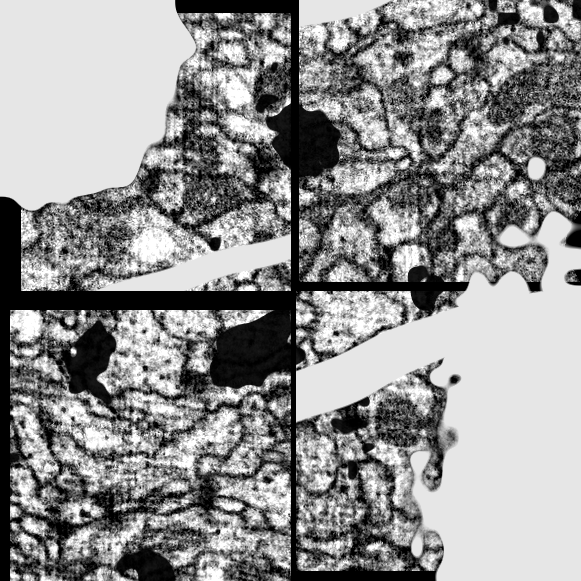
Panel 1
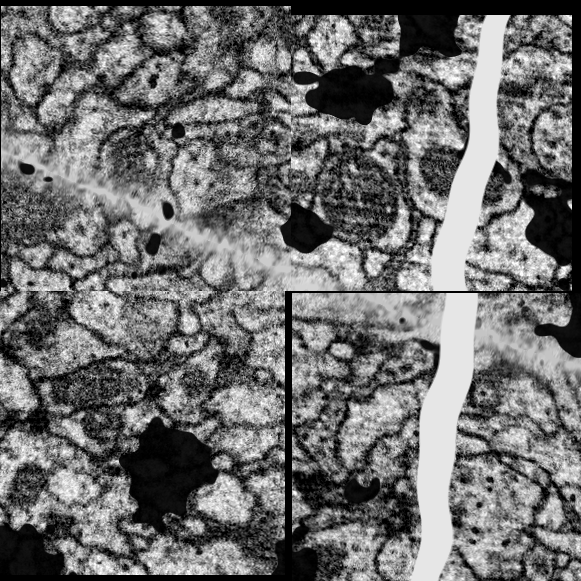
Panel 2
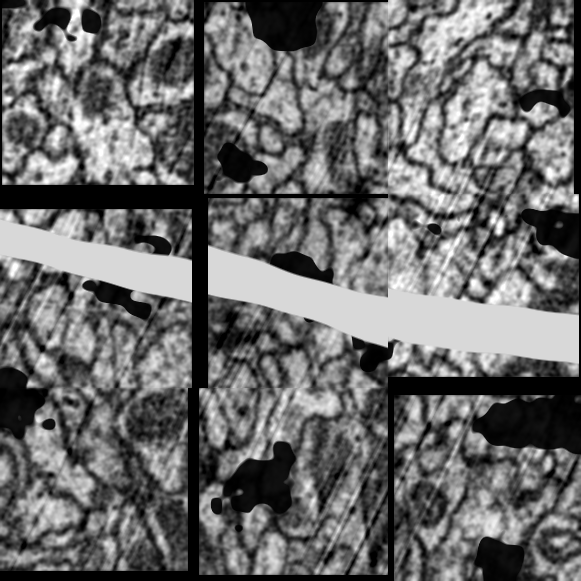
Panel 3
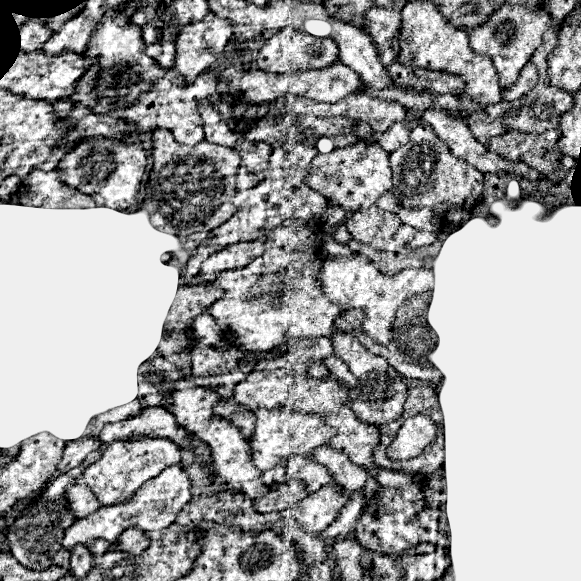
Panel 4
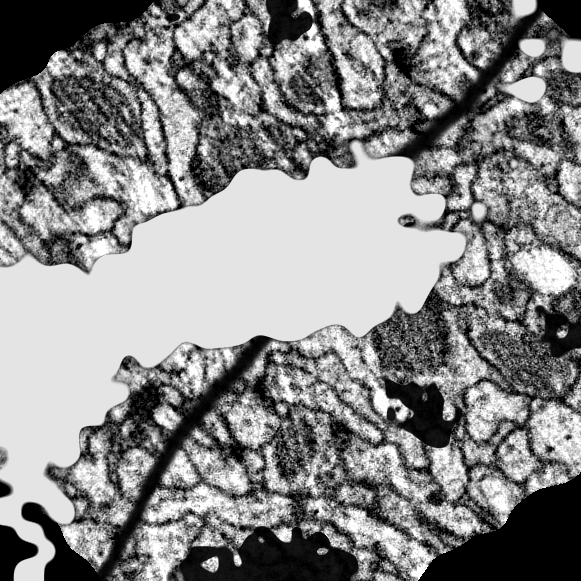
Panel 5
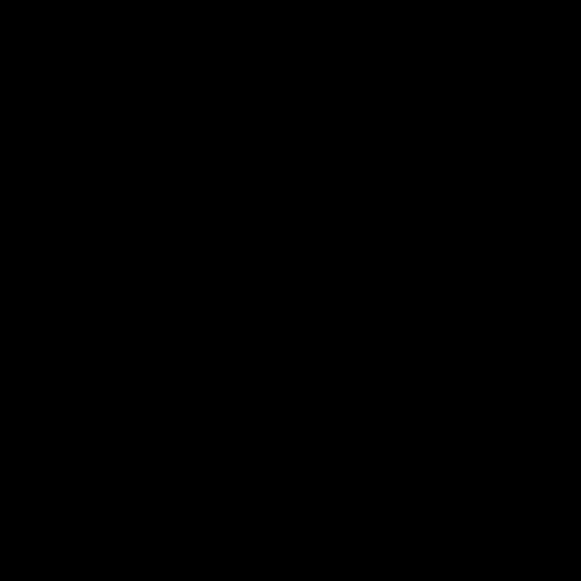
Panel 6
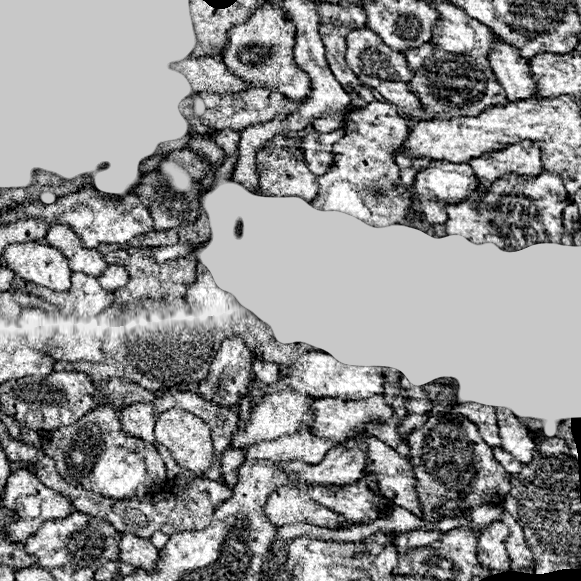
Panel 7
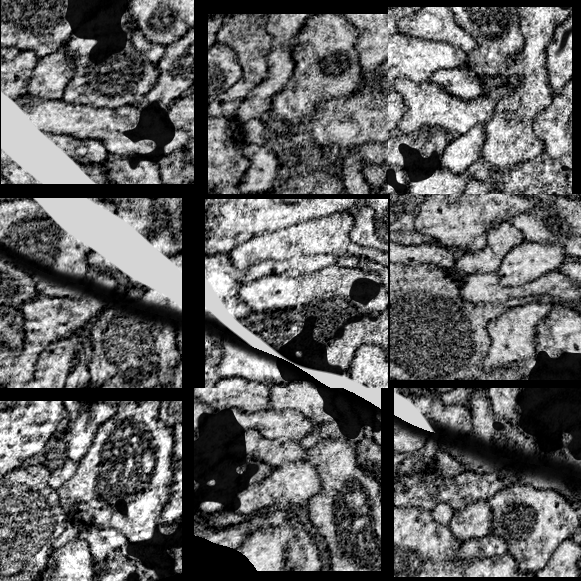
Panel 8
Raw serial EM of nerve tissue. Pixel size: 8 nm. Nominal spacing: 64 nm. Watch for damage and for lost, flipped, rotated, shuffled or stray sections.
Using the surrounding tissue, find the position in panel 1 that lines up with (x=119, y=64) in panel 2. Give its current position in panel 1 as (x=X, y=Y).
(x=437, y=228)

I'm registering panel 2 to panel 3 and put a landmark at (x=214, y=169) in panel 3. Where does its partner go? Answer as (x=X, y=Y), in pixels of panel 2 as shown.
(x=342, y=204)

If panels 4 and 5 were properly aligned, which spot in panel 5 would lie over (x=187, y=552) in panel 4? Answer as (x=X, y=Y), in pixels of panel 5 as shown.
(x=411, y=44)

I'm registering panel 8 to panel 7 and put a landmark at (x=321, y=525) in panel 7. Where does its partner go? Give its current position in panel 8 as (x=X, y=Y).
(x=263, y=508)

